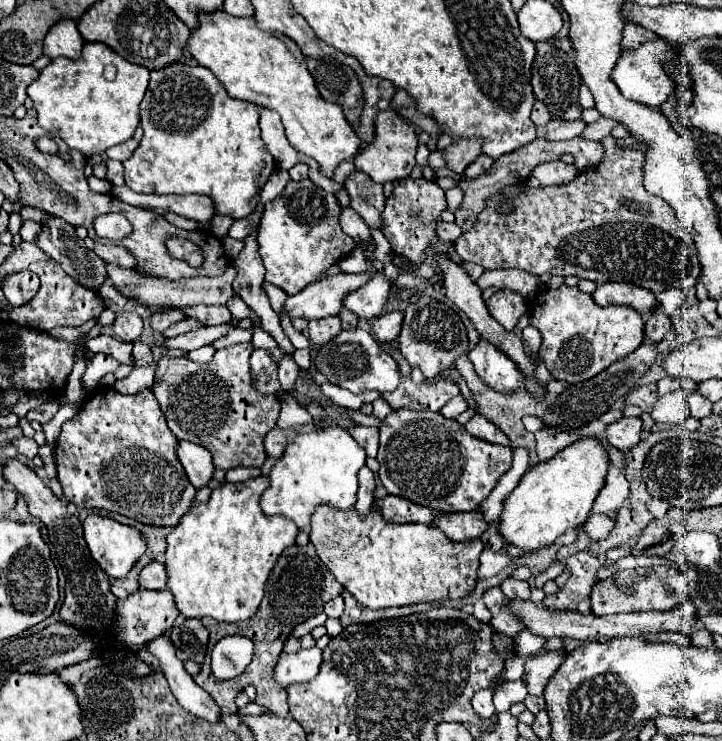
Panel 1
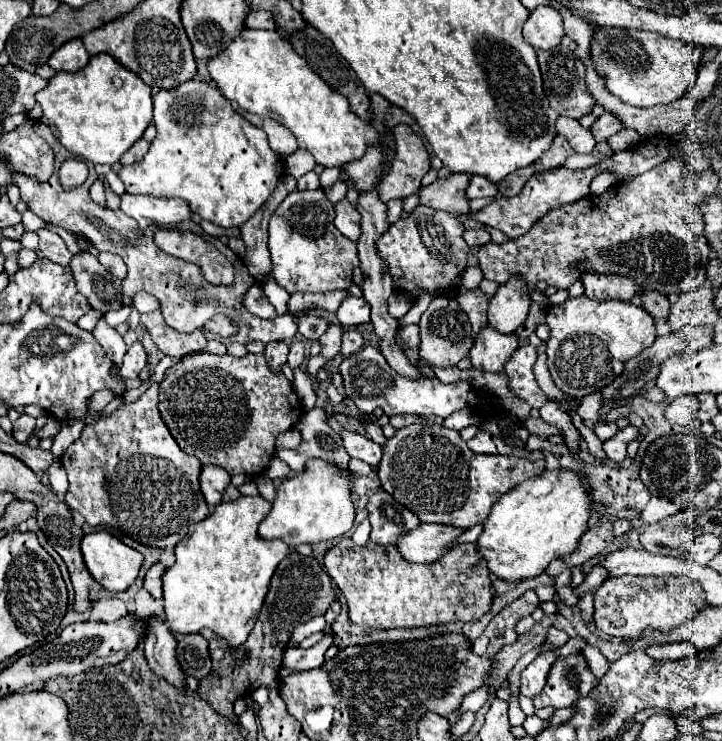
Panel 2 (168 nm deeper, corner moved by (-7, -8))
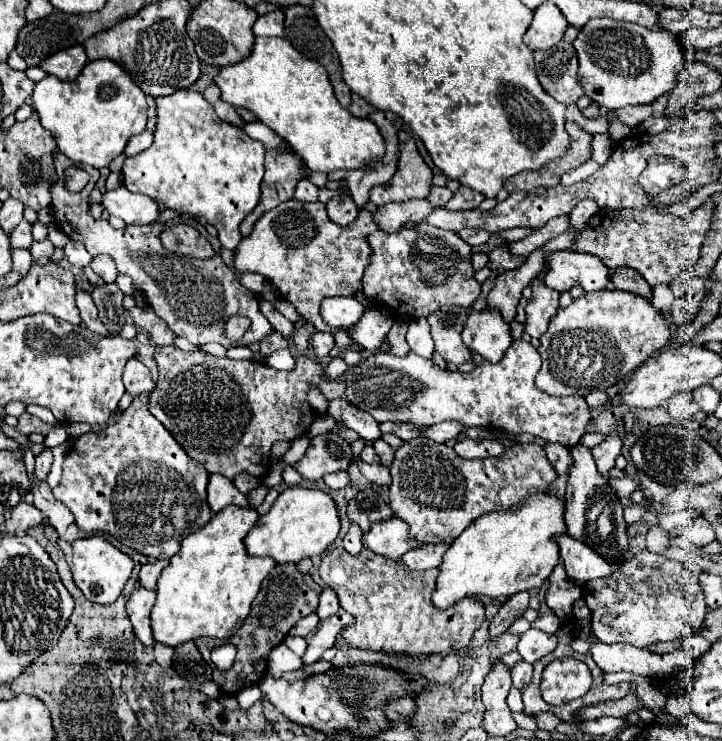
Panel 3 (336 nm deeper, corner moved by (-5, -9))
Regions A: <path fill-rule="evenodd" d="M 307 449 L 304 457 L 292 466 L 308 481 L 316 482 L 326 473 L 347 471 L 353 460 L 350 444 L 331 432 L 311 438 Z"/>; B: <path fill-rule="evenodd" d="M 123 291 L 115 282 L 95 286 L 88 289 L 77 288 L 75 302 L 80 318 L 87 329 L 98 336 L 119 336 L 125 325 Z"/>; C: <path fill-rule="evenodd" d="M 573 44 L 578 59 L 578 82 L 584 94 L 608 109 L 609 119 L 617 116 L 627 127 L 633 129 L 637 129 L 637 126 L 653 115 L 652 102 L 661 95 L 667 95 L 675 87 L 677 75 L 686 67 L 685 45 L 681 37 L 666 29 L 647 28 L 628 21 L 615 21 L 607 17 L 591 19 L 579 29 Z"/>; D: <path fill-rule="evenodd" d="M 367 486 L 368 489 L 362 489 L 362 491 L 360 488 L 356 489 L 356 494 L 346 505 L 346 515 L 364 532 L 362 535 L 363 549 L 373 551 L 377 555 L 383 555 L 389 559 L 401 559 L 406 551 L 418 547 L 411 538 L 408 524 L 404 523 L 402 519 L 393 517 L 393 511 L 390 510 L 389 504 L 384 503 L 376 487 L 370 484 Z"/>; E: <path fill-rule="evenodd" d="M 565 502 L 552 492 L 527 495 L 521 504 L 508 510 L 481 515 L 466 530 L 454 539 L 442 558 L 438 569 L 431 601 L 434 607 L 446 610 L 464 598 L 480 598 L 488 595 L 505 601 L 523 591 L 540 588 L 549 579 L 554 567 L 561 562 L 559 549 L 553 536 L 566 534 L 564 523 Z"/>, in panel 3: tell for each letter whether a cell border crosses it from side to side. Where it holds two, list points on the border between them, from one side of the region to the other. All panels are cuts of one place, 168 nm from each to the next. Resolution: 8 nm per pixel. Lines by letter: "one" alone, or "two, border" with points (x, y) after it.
A: one
B: two, border (87, 290), (95, 305), (97, 315), (108, 335)
C: two, border (651, 103), (630, 104), (610, 112)
D: two, border (392, 517), (376, 521), (364, 532)
E: one

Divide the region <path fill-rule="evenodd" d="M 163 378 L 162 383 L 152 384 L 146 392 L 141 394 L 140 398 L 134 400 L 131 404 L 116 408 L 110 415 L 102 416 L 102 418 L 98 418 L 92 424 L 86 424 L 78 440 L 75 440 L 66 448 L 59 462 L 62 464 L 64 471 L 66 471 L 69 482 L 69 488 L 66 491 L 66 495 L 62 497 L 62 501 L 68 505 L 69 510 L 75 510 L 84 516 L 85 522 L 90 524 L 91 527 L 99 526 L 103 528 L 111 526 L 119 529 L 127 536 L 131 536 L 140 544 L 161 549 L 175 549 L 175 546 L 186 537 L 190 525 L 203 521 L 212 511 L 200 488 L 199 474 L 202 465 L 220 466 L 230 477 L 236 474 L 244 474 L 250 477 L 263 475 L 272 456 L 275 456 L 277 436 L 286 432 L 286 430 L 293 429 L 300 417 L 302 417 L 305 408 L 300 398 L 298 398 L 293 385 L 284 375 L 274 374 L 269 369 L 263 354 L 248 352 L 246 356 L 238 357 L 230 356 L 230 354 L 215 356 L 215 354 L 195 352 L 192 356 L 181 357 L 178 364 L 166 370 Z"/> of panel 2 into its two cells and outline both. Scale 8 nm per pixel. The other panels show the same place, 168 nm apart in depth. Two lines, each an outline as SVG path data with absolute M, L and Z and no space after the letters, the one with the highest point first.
M195 352L192 356L181 357L178 364L166 370L163 378L162 383L159 384L158 408L160 409L161 418L164 419L165 426L168 427L169 433L172 434L172 437L176 440L177 446L180 446L180 449L182 449L185 454L197 458L203 465L222 467L230 477L236 474L244 474L250 477L263 475L268 468L272 456L275 456L277 436L280 435L280 433L286 432L286 430L293 429L295 424L300 420L300 417L302 417L303 411L305 411L293 385L291 385L284 375L274 374L273 371L269 369L263 354L252 354L252 352L248 352L246 356L238 357L230 356L230 354L215 356L215 354Z
M152 384L141 395L131 404L116 408L110 415L86 424L78 440L66 448L59 460L69 482L62 501L68 505L69 510L75 510L84 516L85 522L91 527L111 526L140 544L175 549L186 537L190 525L203 521L212 511L199 483L203 464L192 455L185 454L165 426L158 408L159 384Z

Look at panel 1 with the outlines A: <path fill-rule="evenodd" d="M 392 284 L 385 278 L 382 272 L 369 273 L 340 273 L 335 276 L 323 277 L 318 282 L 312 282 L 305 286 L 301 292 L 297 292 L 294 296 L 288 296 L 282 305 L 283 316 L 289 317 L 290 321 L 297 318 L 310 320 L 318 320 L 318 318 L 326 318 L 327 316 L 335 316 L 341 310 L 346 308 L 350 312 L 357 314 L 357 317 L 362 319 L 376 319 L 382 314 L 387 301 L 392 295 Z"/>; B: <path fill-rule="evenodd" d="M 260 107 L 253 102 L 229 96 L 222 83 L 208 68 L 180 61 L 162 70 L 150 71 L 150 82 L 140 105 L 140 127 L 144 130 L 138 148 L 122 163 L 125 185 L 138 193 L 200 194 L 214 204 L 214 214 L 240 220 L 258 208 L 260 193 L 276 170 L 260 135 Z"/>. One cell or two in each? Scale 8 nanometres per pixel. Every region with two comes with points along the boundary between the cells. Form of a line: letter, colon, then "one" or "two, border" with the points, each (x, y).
A: two, border (370, 274), (371, 277), (369, 279), (359, 287), (349, 291), (342, 298), (343, 307)
B: one

